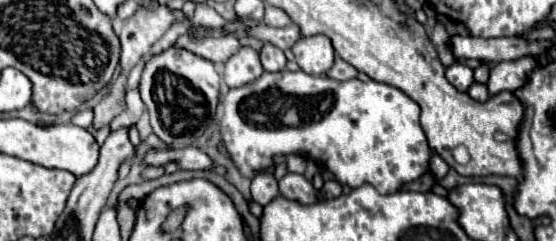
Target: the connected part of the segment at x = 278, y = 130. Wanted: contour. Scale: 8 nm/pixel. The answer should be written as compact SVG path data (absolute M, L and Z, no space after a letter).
M278 71L264 73L260 79L230 89L222 99L222 119L220 119L220 139L228 151L230 161L236 169L254 179L264 169L274 167L276 155L300 153L306 159L312 159L328 167L340 185L352 189L368 183L378 193L396 193L402 185L416 181L420 175L428 173L432 149L426 141L426 135L420 127L420 107L400 89L378 83L378 81L336 81L326 75L308 75L304 71Z

